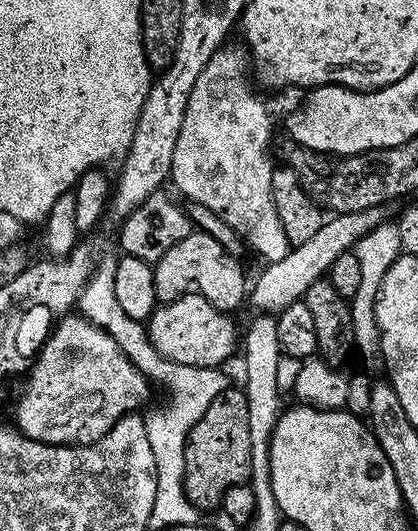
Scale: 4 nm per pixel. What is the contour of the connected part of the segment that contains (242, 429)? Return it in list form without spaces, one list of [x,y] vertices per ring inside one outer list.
[[[228,388],[219,393],[217,400],[213,400],[209,408],[205,408],[205,416],[201,416],[201,420],[197,420],[197,424],[193,424],[193,428],[187,433],[183,477],[185,496],[194,504],[196,511],[211,510],[214,506],[216,509],[229,488],[244,485],[250,476],[249,404],[242,389]]]

